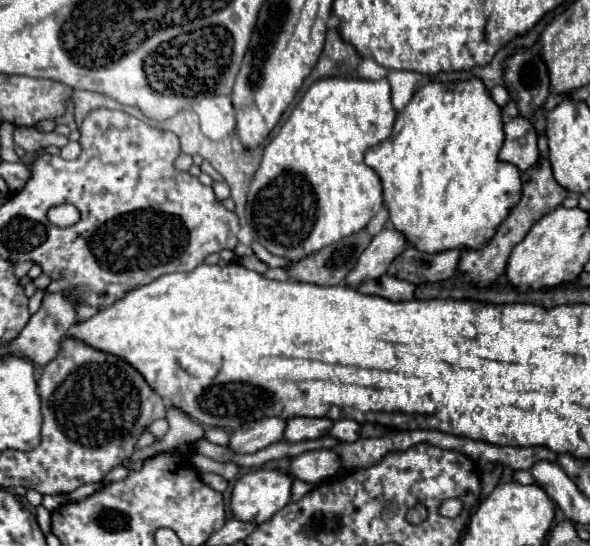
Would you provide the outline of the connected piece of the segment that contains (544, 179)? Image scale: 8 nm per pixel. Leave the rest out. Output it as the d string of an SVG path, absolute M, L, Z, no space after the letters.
M542 161L542 163L534 165L532 169L524 171L524 175L522 175L522 185L524 185L524 191L522 191L520 203L518 203L518 205L510 211L510 215L502 221L502 225L498 227L494 239L492 239L484 249L478 249L478 251L462 251L462 253L460 253L458 273L460 273L460 275L468 275L476 287L488 287L488 285L492 285L492 283L504 273L506 261L508 261L508 257L510 257L510 251L526 237L526 233L530 231L530 227L532 227L536 221L540 221L540 217L544 217L544 215L548 215L552 209L556 209L556 207L564 201L564 197L568 195L566 189L562 189L560 185L556 185L548 161Z

